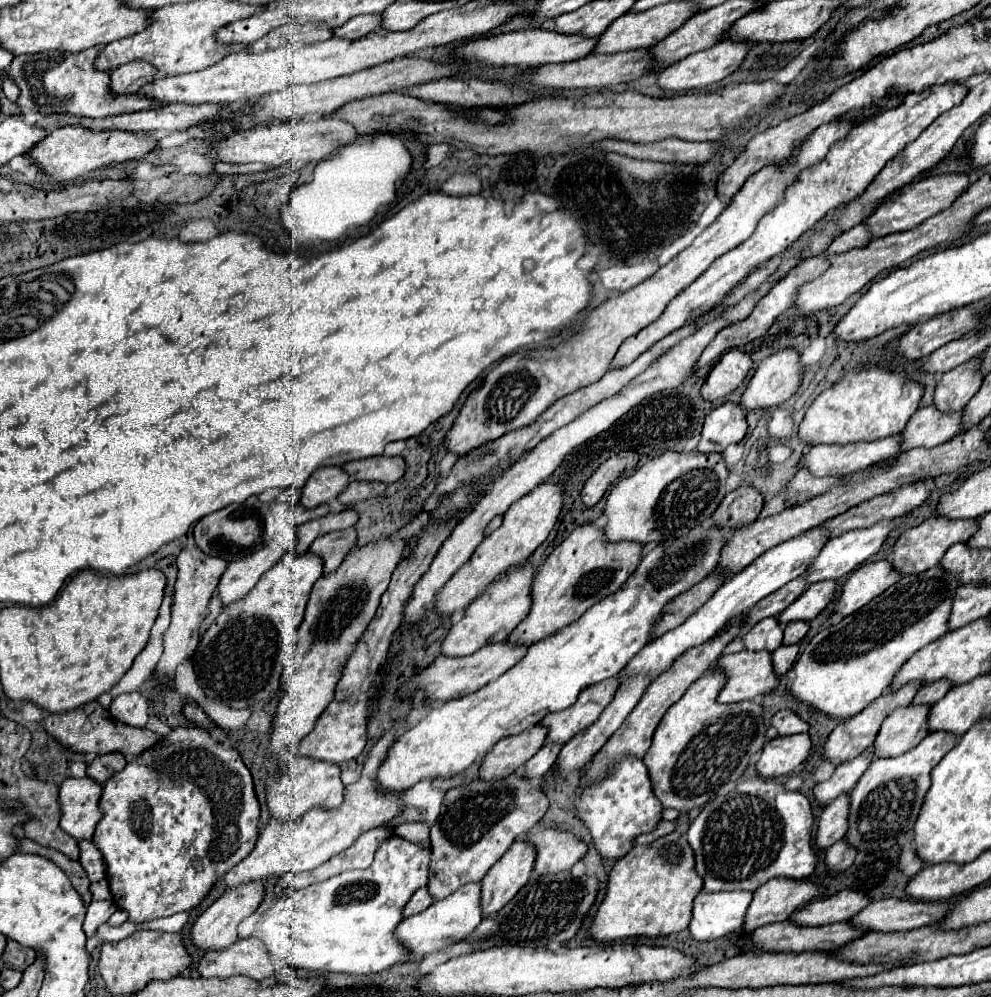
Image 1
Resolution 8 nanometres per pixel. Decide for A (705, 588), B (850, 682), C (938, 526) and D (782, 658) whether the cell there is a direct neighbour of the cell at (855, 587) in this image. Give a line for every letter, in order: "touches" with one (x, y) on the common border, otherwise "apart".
A: apart
B: touches (872, 599)
C: touches (894, 567)
D: apart

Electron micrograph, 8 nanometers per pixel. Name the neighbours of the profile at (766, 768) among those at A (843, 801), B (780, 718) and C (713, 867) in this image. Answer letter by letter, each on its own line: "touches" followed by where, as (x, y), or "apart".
A: apart
B: touches (792, 734)
C: touches (762, 775)

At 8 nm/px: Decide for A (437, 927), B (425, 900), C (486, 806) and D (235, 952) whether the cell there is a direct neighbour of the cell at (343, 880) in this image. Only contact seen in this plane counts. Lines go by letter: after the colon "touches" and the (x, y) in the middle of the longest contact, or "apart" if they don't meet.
A: touches (401, 940)
B: touches (410, 899)
C: touches (428, 867)
D: touches (263, 943)

